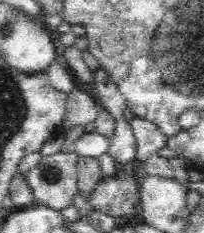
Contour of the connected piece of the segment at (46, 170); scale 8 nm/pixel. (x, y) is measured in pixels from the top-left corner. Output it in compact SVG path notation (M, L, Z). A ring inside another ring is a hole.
M74 151L54 153L25 172L34 199L57 211L69 207L79 195L77 160Z

